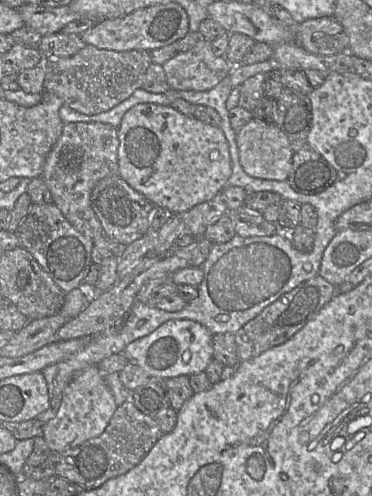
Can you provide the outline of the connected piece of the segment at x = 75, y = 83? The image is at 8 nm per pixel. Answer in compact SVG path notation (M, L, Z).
M86 45L79 52L69 57L45 58L42 64L45 71L44 92L57 95L64 104L79 113L85 115L100 114L109 111L129 98L137 89L142 89L146 71L151 63L150 51L113 51Z

